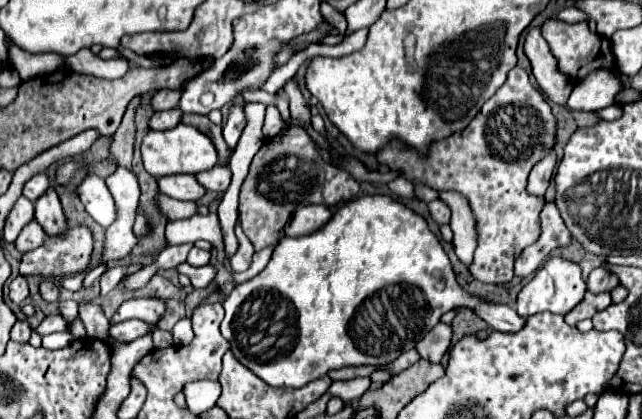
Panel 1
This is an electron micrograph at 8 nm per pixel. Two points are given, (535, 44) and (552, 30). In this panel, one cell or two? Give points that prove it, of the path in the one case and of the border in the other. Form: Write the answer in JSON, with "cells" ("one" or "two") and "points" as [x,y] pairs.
{"cells":"two","points":[[540,27],[542,36],[548,42],[552,54],[556,57],[558,68],[575,83]]}

